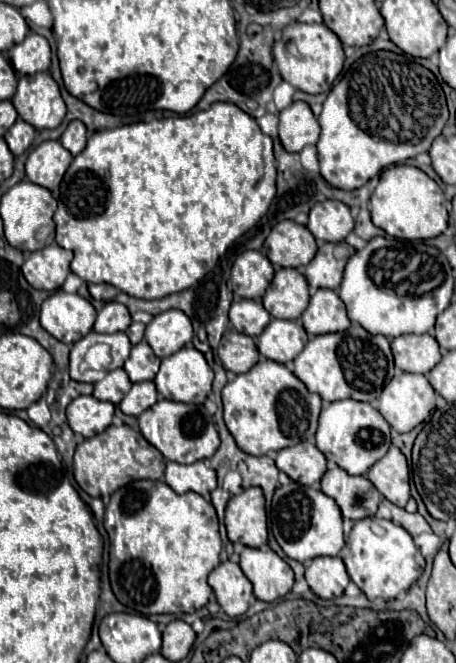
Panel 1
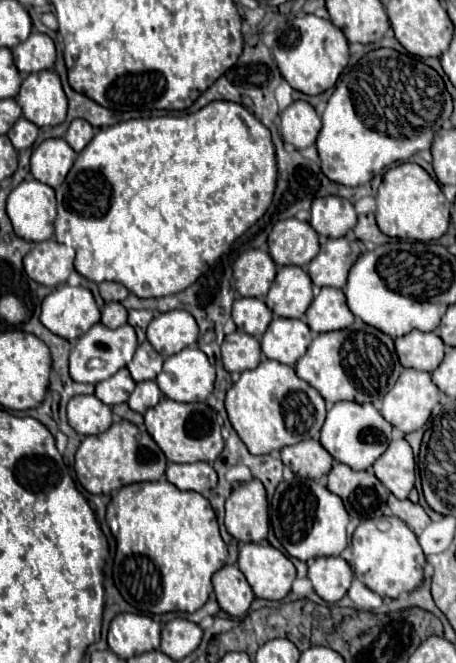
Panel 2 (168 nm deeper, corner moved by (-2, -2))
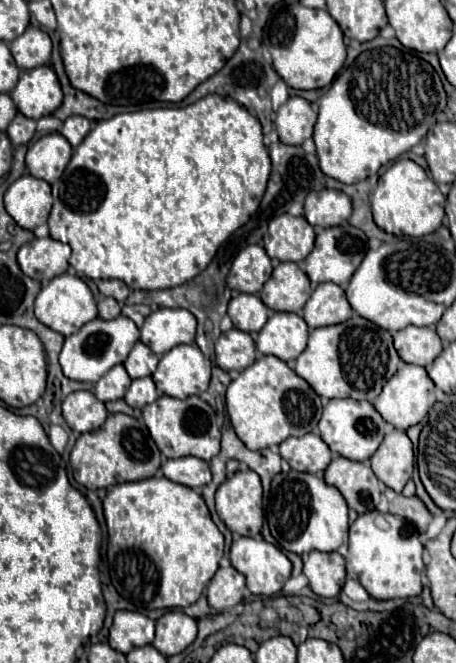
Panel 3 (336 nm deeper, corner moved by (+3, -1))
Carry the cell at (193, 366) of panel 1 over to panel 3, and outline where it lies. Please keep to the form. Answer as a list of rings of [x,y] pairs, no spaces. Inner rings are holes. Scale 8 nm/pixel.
[[[179,344],[161,356],[153,374],[155,386],[171,398],[189,398],[207,390],[211,362],[193,344]]]

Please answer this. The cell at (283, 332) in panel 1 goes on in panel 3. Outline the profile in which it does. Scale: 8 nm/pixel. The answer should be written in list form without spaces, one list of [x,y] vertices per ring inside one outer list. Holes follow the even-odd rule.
[[[273,312],[257,334],[257,350],[265,356],[277,356],[287,362],[297,358],[307,346],[309,328],[305,320],[293,312]]]

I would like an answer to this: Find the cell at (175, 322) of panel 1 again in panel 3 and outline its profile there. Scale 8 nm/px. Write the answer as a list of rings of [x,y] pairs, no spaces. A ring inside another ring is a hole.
[[[159,308],[145,318],[141,326],[141,342],[149,346],[157,356],[163,356],[179,344],[191,344],[195,340],[197,320],[183,308]]]

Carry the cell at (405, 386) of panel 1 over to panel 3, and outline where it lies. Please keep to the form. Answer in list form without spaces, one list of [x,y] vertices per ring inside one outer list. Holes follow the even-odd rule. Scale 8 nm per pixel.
[[[401,364],[401,368],[393,374],[393,378],[383,386],[383,392],[377,396],[375,410],[383,416],[385,422],[393,424],[399,430],[407,430],[419,424],[433,404],[435,404],[435,384],[427,376],[425,368],[415,364]]]

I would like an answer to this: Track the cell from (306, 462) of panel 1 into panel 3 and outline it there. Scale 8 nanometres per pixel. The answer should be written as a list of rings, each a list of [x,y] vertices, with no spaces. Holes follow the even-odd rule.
[[[305,434],[301,438],[287,438],[279,446],[279,454],[283,460],[291,462],[289,466],[293,470],[309,472],[309,474],[321,474],[333,458],[329,446],[317,434]]]

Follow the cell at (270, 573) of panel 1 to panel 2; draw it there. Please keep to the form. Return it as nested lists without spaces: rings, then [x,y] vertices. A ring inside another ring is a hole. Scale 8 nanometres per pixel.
[[[242,543],[238,567],[244,571],[254,595],[262,599],[284,599],[296,579],[292,561],[268,543]]]

